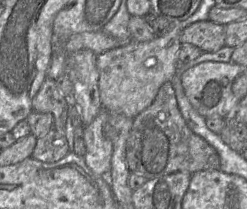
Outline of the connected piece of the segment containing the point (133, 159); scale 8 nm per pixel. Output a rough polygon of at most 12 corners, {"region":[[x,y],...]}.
{"region":[[171,81],[133,118],[131,173],[148,180],[220,169],[188,127]]}

